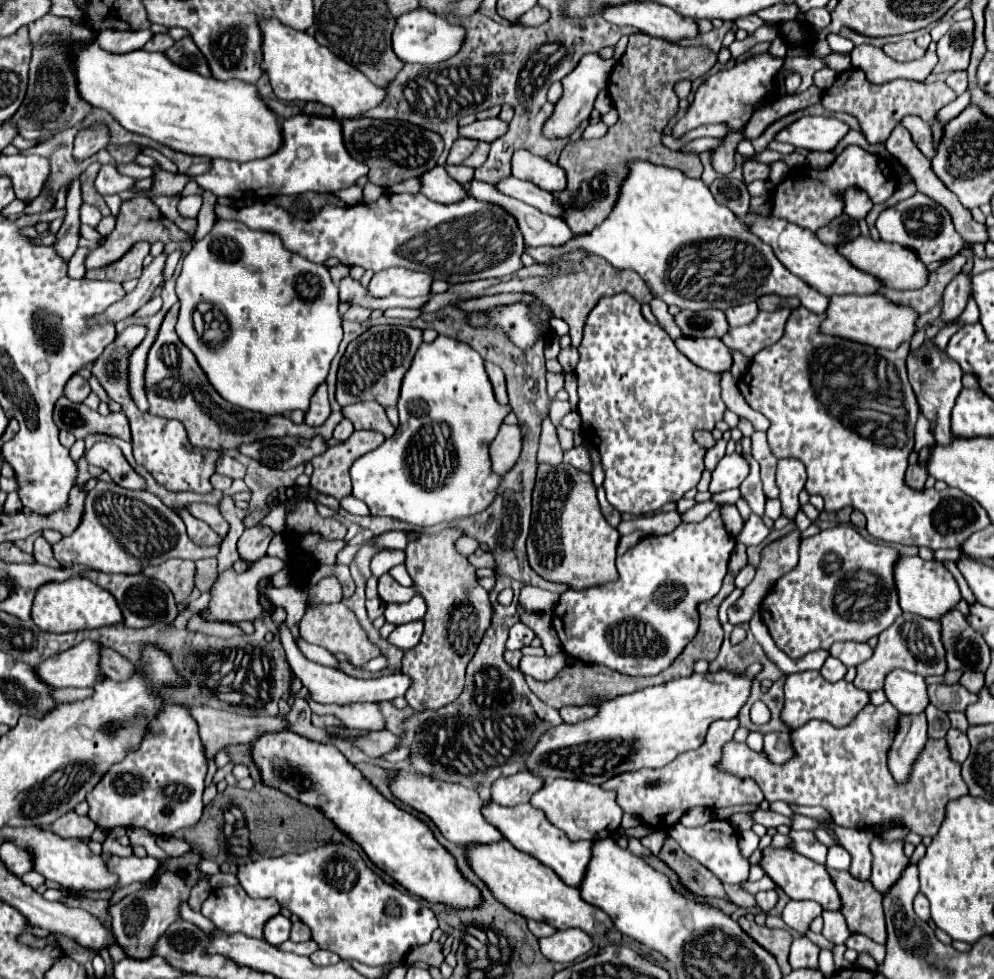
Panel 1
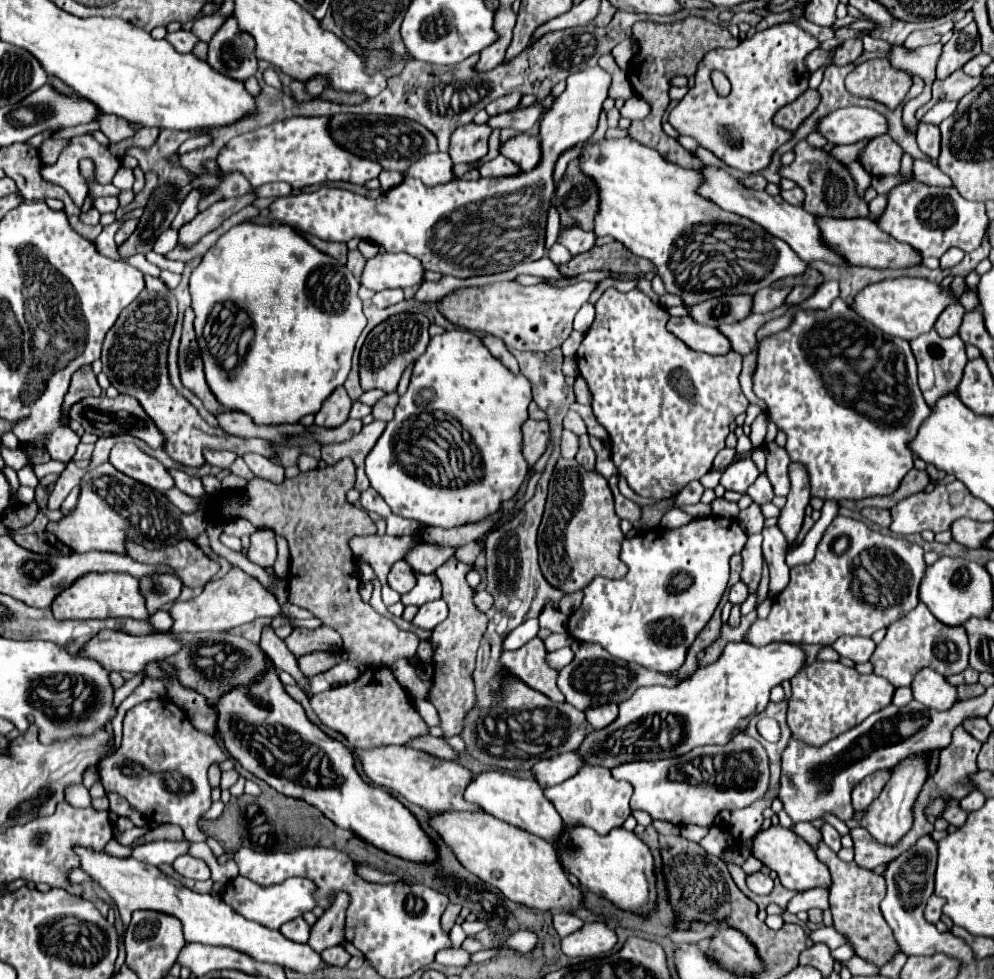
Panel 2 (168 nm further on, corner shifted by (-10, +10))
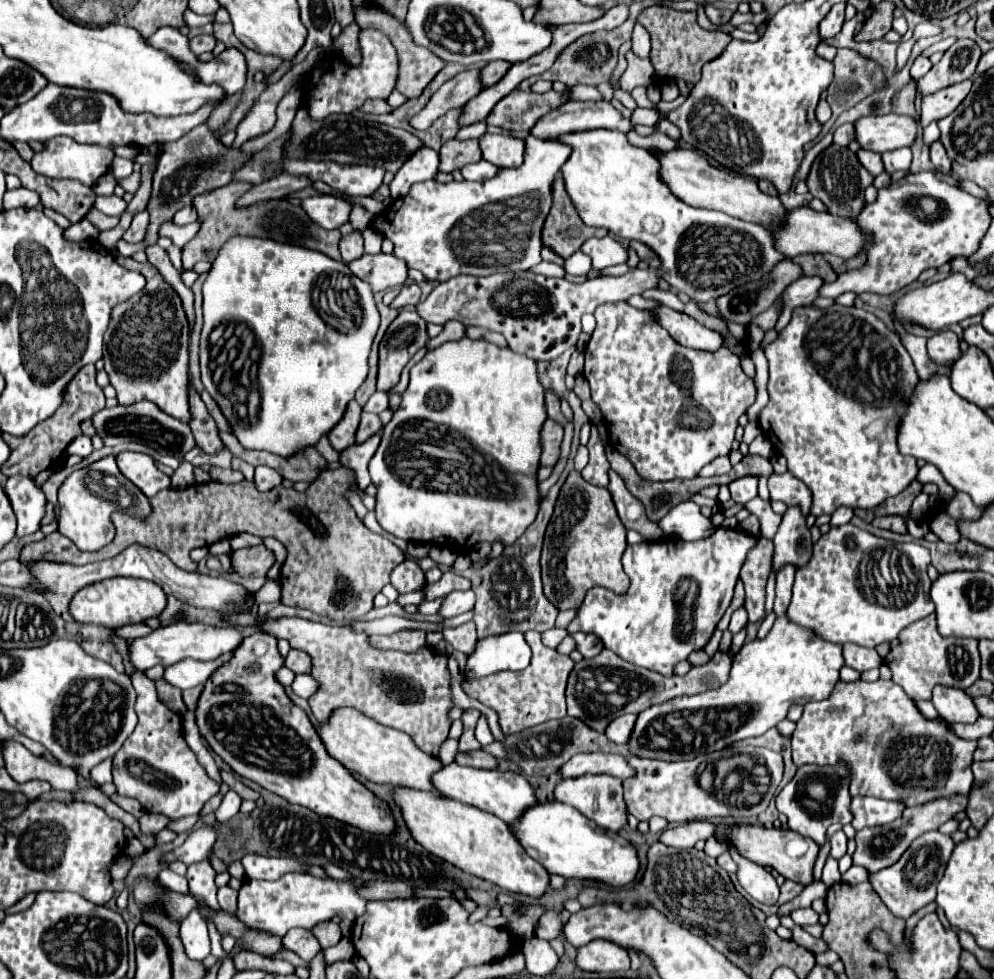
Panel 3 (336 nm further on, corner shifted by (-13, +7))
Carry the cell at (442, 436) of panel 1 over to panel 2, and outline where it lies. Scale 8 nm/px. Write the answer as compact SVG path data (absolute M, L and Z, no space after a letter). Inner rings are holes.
M456 328L456 330L450 330L450 332L444 332L440 336L430 338L430 344L428 344L426 352L414 364L410 386L408 386L406 394L400 396L400 402L394 410L394 418L386 424L384 434L378 438L376 446L372 448L372 452L366 458L366 474L370 478L370 486L386 500L386 504L390 506L390 510L396 516L416 520L424 526L456 528L456 526L464 526L468 522L480 522L480 520L488 518L490 514L496 514L500 510L502 502L510 500L518 492L518 488L520 488L520 484L522 484L522 480L528 472L528 464L526 464L526 460L522 456L522 450L520 450L520 446L522 446L520 426L528 420L528 404L530 402L532 402L532 386L530 386L528 378L524 374L514 374L500 360L496 360L486 350L482 340L474 332Z

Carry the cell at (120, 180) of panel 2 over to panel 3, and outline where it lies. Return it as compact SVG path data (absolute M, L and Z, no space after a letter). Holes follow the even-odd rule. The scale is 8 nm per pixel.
M115 157L113 159L113 165L111 165L111 173L117 181L129 177L133 173L133 163L129 159L123 159L123 157Z

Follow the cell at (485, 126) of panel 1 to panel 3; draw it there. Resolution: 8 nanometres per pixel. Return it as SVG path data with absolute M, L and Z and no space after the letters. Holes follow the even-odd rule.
M567 101L565 105L543 115L531 127L531 135L547 139L563 133L575 133L599 127L627 133L633 125L607 101Z

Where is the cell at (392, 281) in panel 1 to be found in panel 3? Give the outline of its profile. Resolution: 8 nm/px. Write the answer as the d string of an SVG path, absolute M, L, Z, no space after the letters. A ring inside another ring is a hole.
M387 253L363 255L359 261L351 261L349 269L359 279L367 281L373 291L387 291L387 289L403 287L409 279L407 263Z

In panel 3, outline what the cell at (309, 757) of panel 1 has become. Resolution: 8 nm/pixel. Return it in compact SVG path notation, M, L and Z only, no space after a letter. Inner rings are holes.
M253 633L237 647L231 661L227 661L223 667L219 667L205 683L205 689L201 693L199 705L197 705L197 725L203 735L203 739L209 743L209 747L223 757L225 763L233 767L241 777L251 779L265 787L267 791L295 803L301 807L311 809L317 815L339 819L347 825L359 827L373 835L391 835L395 833L395 819L391 807L373 795L363 783L359 783L339 761L335 761L317 731L313 729L307 713L297 707L285 693L285 687L277 681L275 673L283 667L285 659L281 657L277 649L277 639L267 633Z

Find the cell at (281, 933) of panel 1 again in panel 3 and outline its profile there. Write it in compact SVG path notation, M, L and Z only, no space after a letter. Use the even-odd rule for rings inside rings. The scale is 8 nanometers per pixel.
M301 927L287 931L287 935L283 937L283 945L285 949L295 951L305 961L311 961L311 957L315 957L315 951L321 949L315 935L309 929L301 929Z

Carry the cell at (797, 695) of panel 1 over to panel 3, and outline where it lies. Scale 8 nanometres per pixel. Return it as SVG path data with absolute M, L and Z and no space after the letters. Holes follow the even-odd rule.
M863 679L857 681L837 681L831 695L817 703L807 703L803 707L803 715L797 721L797 727L791 737L793 747L793 763L805 765L805 763L817 763L817 765L835 765L839 759L845 759L851 765L851 795L871 795L879 799L899 799L907 807L921 805L925 801L931 801L935 797L943 797L947 793L969 793L973 785L973 751L975 741L963 741L955 737L953 733L947 733L939 721L925 719L915 703L903 693L899 685L893 681L875 681L867 683ZM861 733L861 753L857 751L855 737Z

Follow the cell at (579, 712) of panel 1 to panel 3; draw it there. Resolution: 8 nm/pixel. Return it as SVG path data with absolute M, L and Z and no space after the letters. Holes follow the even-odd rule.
M623 715L617 717L615 721L611 721L605 729L607 739L615 741L615 743L627 743L627 737L631 733L631 725L635 723L635 715Z

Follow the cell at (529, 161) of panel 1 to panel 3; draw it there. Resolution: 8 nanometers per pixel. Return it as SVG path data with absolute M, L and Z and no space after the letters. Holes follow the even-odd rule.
M489 135L481 137L483 159L499 167L519 167L525 155L525 141L511 135Z

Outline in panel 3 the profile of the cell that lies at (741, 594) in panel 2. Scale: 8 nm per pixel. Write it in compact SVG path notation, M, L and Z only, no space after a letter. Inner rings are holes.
M739 607L739 609L731 615L729 631L731 631L731 633L737 633L745 623L747 623L747 611L745 611L745 607Z

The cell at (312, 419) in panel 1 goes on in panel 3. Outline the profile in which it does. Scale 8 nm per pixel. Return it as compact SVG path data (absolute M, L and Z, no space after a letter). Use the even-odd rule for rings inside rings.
M349 401L347 409L345 409L345 415L341 417L341 421L327 433L329 443L333 445L333 449L343 451L349 445L353 445L353 435L355 435L355 429L359 425L359 417L361 417L359 403L357 401Z

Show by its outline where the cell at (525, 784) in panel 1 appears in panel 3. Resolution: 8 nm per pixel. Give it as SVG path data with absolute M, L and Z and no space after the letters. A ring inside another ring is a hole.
M579 753L571 757L561 769L563 779L575 779L587 773L593 775L611 775L617 779L627 779L633 775L633 769L627 765L625 757L621 755L607 755L607 753Z

